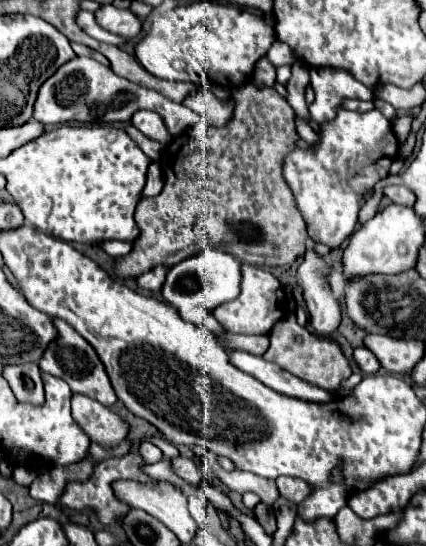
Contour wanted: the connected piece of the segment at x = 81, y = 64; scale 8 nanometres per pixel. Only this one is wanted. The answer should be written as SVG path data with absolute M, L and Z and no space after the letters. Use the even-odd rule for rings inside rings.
M72 58L62 64L38 90L32 118L42 124L64 124L64 122L128 122L138 110L154 110L162 116L164 126L170 134L182 134L188 126L194 126L200 118L190 112L184 104L176 104L166 96L142 88L130 80L116 76L110 68L98 64L92 58Z

